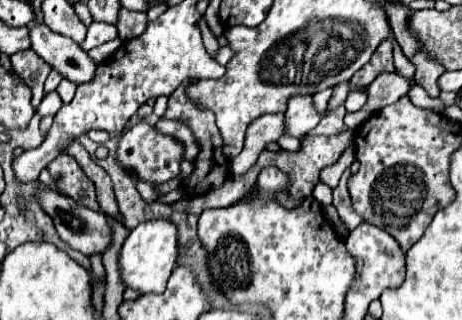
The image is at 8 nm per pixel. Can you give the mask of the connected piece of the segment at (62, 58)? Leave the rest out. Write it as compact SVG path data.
M36 22L28 24L28 32L32 32L32 50L42 56L52 68L56 68L64 78L76 84L92 80L96 64L74 40L68 40L68 36L60 36L46 24Z

